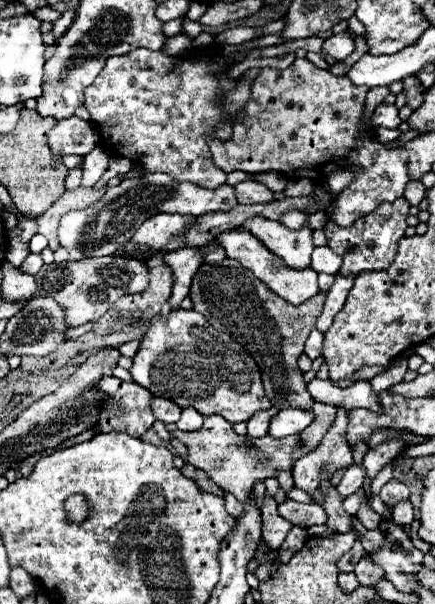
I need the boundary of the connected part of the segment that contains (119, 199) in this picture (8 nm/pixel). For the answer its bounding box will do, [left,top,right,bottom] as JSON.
[58,173,238,261]

